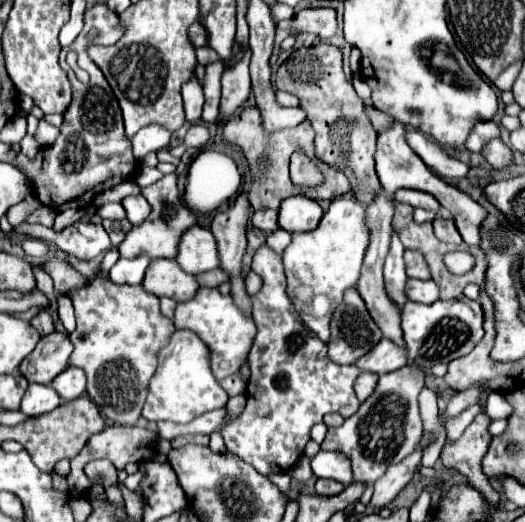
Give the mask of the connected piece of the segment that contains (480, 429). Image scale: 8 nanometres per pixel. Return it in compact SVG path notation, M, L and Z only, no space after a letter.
M484 393L484 397L480 397L478 401L480 413L474 417L474 421L468 425L468 429L462 433L458 441L444 445L440 457L444 465L452 467L458 473L464 473L470 479L470 483L476 489L480 489L492 505L496 505L500 501L500 495L494 491L494 487L490 487L490 481L480 469L480 461L486 455L490 439L492 439L488 431L492 419L486 415L486 399L488 395Z

